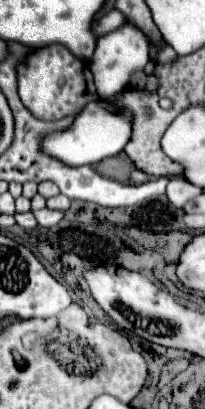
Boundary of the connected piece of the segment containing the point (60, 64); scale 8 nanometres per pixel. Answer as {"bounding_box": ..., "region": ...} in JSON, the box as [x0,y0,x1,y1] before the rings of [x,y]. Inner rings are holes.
{"bounding_box":[18,44,98,120],"region":[[[62,44],[38,48],[24,58],[24,62],[18,66],[18,92],[24,106],[42,120],[58,120],[68,114],[78,114],[84,104],[98,100],[88,64],[70,54],[70,50]]]}

